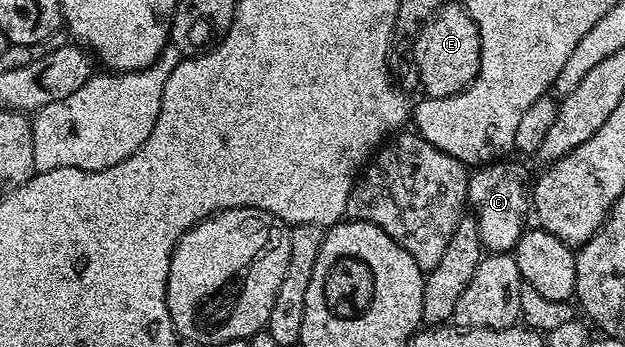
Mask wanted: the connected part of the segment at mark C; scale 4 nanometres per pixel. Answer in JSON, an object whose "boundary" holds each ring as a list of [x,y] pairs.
{"boundary":[[[493,161],[477,166],[468,176],[468,202],[471,218],[478,225],[480,246],[488,253],[508,253],[526,230],[524,214],[530,211],[530,175],[520,163]]]}

